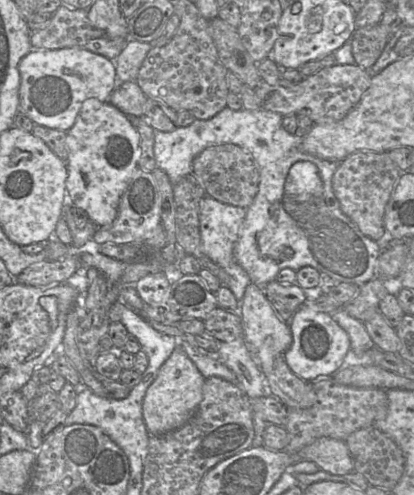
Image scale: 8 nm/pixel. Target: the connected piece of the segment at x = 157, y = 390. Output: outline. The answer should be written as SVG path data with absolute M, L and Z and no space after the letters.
M180 345L162 365L143 401L143 419L151 436L163 435L186 424L196 413L203 398L205 378Z

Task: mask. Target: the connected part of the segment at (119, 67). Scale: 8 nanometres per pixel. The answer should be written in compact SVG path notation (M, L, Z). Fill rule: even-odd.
M127 40L124 49L114 60L119 83L136 81L140 67L151 49L149 42Z

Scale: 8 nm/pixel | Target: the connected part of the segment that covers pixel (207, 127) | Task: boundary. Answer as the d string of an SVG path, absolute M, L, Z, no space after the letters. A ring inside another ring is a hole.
M227 106L210 119L195 119L190 125L186 127L177 127L175 130L170 132L155 130L154 155L156 165L168 175L171 183L175 185L181 178L193 172L192 164L194 158L207 147L223 143L236 144L242 147L253 156L260 174L258 193L253 203L247 208L246 217L240 230L238 241L234 247L235 259L248 273L252 283L259 287L265 287L268 283L276 279L277 274L282 269L290 268L298 271L305 266L311 266L321 274L326 274L340 283L351 283L358 286L368 283L375 277L376 260L381 249L377 245L376 241L364 235L358 226L341 210L339 201L332 188L332 177L340 162L321 159L312 154L306 153L301 147L303 137L287 132L282 126L282 120L283 116L281 114L270 110L248 110L245 108L241 110L233 110Z

